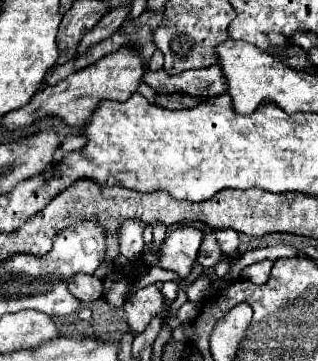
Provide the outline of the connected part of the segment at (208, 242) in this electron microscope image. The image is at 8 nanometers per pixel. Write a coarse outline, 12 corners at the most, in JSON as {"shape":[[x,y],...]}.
{"shape":[[206,234],[198,252],[198,262],[212,268],[222,258],[214,234]]}

